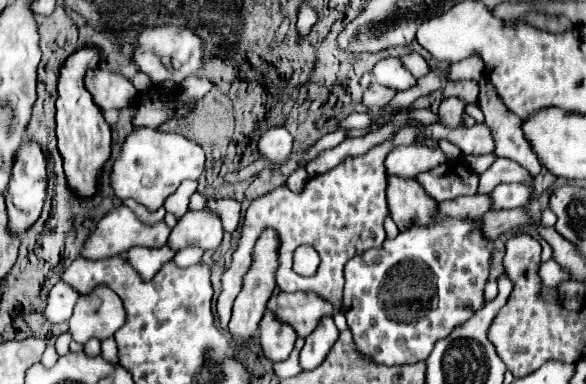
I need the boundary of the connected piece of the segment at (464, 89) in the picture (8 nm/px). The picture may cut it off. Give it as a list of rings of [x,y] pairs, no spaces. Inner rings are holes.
[[[446,82],[444,86],[444,98],[456,96],[464,100],[466,104],[472,104],[478,100],[478,84],[476,82]]]

